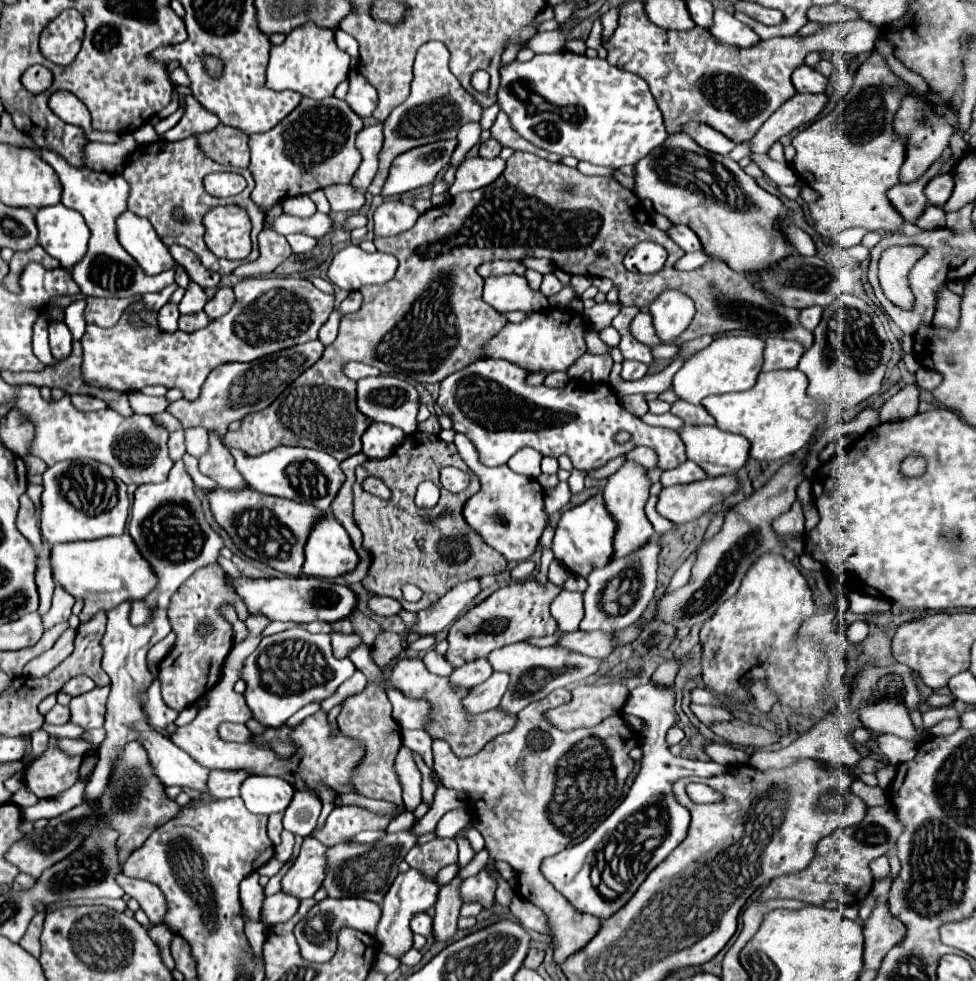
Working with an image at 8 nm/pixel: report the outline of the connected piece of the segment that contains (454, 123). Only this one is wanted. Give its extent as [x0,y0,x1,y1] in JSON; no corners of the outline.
[369,42,481,196]

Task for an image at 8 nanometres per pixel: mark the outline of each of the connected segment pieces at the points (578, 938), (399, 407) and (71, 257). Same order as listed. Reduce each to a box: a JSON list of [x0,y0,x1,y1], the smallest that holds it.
[[433,688,639,964],[357,374,421,434],[37,204,89,268]]

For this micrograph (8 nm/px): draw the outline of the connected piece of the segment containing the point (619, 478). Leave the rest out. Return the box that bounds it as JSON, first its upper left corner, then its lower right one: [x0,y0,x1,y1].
[603,462,655,556]

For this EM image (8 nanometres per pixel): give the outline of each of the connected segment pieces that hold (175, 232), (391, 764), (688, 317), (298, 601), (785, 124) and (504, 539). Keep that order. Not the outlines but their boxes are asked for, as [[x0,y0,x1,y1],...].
[[123,138,265,276],[337,684,403,804],[651,290,693,344],[231,578,357,624],[751,94,827,154],[455,432,547,562]]

